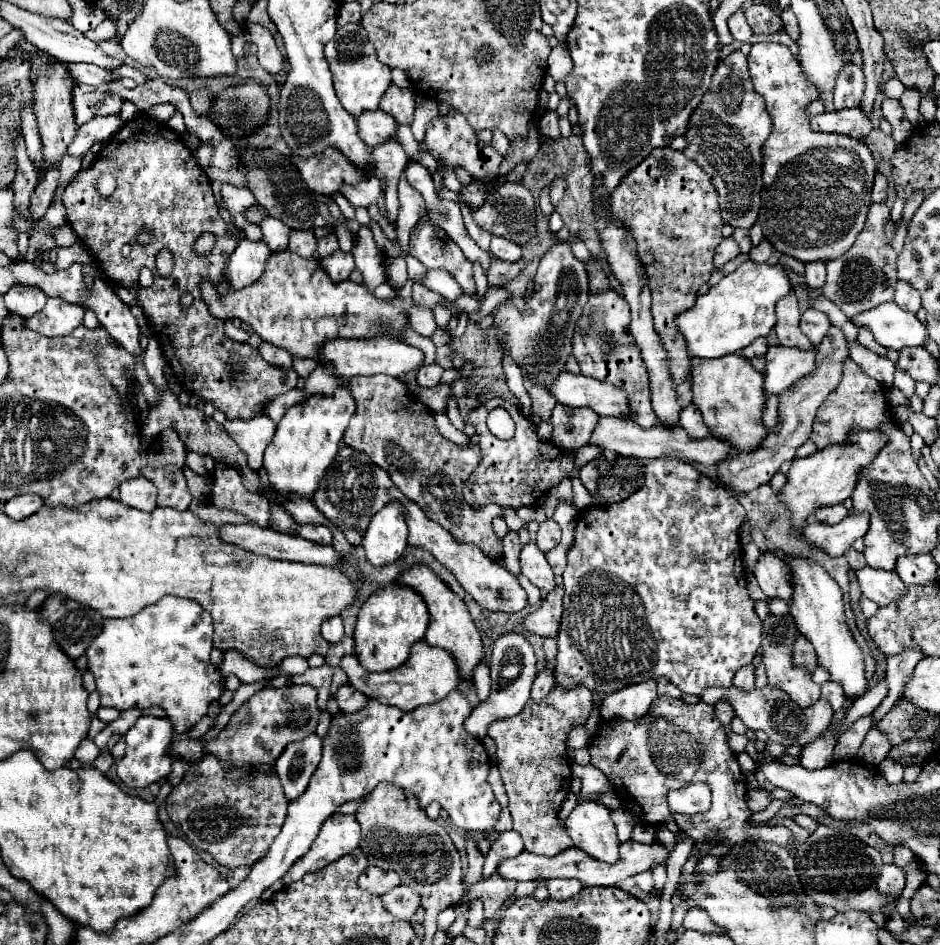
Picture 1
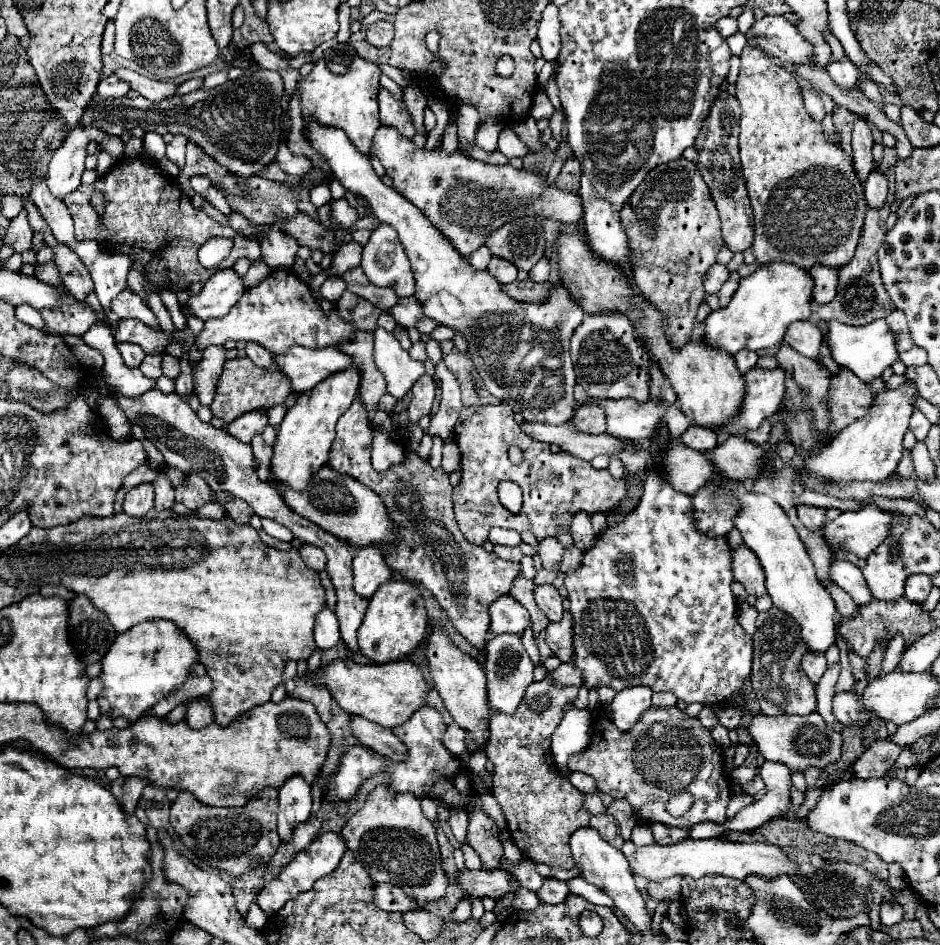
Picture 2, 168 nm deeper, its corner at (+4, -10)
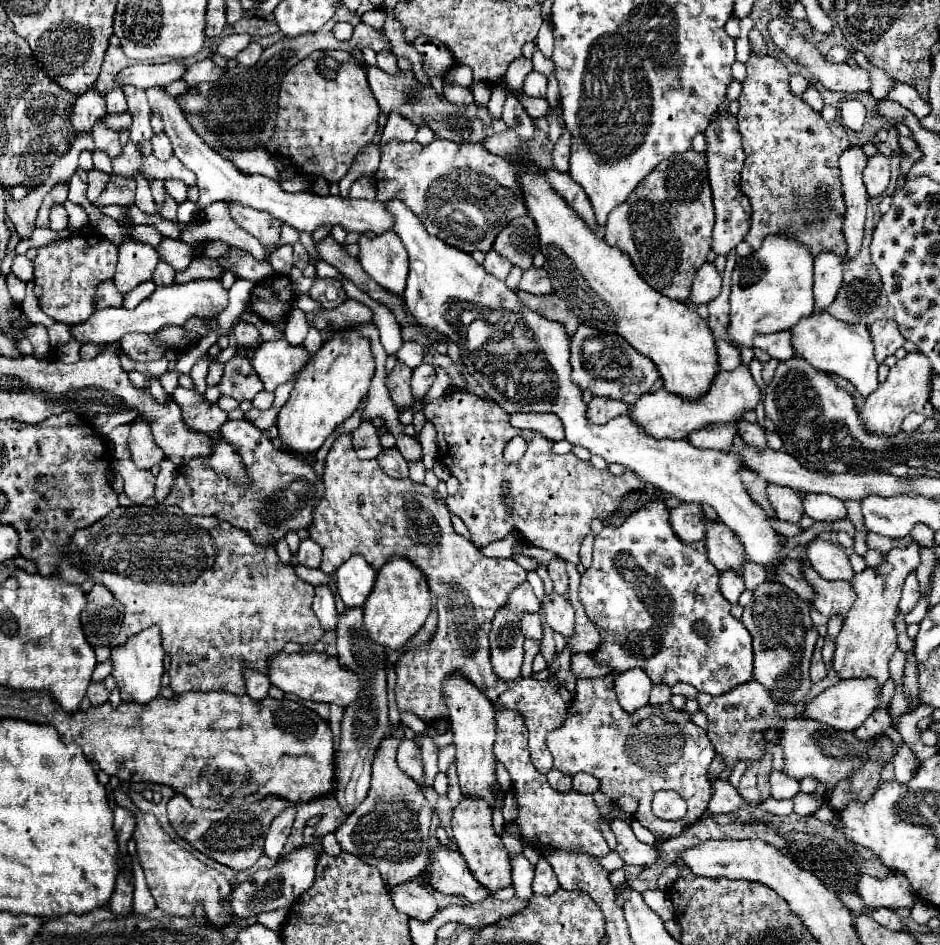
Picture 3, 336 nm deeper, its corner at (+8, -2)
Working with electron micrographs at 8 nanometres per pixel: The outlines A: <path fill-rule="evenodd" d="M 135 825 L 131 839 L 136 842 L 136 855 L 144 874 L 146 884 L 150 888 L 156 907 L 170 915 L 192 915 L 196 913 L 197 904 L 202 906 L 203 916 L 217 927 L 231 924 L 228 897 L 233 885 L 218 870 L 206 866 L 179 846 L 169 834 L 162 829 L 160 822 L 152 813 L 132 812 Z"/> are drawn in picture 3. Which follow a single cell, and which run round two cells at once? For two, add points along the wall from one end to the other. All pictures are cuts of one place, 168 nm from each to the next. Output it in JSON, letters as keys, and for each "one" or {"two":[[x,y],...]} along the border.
{"A":"one"}

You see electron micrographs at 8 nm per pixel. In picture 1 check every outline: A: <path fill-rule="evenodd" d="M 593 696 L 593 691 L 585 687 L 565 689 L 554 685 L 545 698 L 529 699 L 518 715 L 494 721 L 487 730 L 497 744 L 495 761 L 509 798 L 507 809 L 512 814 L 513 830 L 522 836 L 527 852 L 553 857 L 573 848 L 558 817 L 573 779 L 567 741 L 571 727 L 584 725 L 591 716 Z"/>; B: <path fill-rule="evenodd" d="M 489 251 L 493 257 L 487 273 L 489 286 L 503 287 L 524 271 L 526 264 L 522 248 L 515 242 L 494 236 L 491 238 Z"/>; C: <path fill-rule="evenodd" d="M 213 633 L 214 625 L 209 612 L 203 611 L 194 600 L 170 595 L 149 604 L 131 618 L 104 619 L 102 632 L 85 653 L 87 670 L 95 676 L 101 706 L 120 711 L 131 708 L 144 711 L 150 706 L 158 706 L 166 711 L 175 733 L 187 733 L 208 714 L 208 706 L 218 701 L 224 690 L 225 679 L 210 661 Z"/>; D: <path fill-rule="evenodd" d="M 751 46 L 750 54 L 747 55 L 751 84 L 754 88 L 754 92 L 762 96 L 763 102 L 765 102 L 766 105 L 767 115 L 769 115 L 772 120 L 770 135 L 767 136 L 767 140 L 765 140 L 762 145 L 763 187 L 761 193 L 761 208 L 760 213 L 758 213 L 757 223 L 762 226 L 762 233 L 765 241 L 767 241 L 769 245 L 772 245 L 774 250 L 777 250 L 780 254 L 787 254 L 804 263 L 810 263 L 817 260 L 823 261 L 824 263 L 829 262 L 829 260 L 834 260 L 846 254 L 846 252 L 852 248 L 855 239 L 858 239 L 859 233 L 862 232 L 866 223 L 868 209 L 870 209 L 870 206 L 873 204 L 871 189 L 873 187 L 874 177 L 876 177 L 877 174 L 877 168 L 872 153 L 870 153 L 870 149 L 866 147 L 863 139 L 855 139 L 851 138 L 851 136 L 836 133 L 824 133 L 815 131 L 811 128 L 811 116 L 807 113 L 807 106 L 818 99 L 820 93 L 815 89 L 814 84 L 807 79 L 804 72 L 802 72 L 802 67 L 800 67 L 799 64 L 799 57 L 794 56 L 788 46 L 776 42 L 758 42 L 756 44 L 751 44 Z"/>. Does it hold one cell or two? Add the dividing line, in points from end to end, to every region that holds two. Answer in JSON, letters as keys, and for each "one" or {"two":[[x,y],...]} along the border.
{"A":"one","B":{"two":[[493,258],[497,257],[505,261],[522,259]]},"C":"one","D":"one"}

